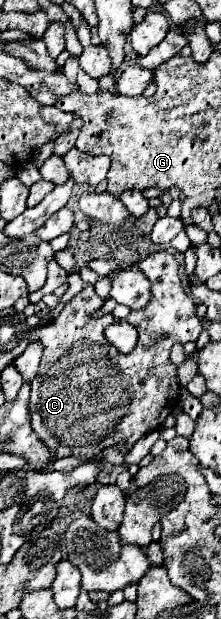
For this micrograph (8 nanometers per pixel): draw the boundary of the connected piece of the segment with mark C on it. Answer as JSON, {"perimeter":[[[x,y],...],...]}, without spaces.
{"perimeter":[[[156,251],[140,261],[138,267],[152,283],[152,301],[142,311],[132,311],[126,319],[138,329],[138,343],[132,353],[122,355],[106,341],[104,329],[116,323],[112,315],[92,323],[92,300],[97,300],[92,284],[87,284],[70,305],[64,305],[54,321],[30,331],[30,341],[40,341],[44,347],[40,373],[30,385],[32,429],[50,449],[56,447],[58,459],[68,455],[90,459],[116,443],[132,447],[144,433],[162,427],[166,417],[178,407],[180,385],[176,365],[170,361],[170,349],[174,343],[198,339],[202,331],[202,323],[196,317],[198,305],[186,295],[178,277],[178,261],[172,253]]]}

